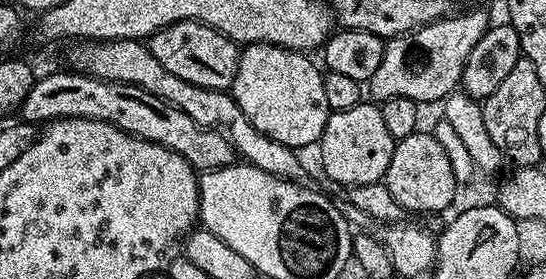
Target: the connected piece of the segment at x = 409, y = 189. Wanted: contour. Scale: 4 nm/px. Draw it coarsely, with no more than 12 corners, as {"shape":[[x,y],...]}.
{"shape":[[431,132],[396,143],[382,182],[401,210],[440,215],[458,188]]}

